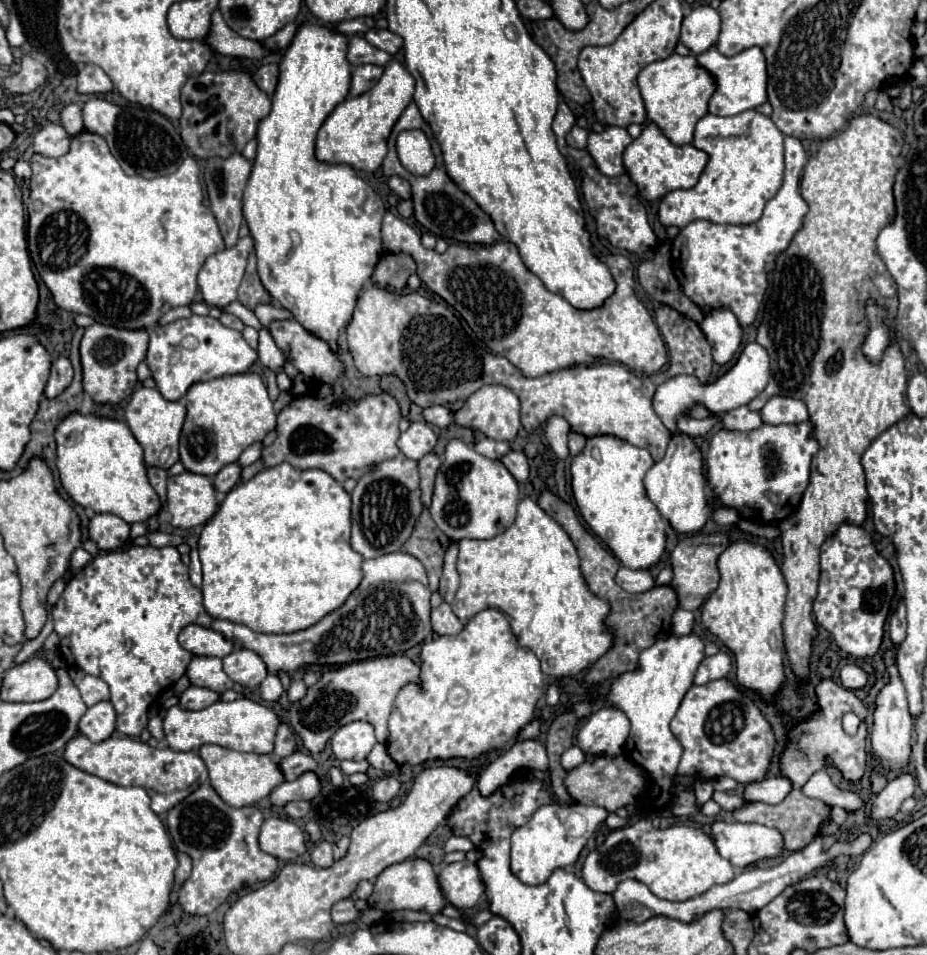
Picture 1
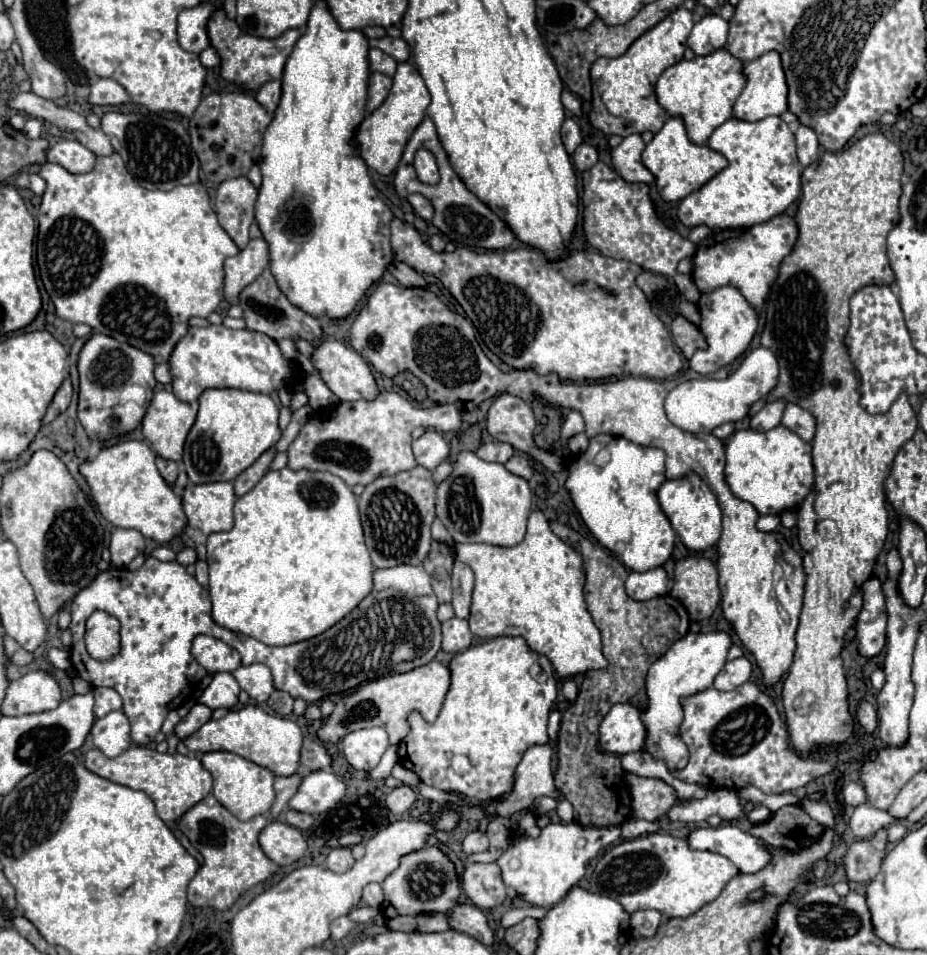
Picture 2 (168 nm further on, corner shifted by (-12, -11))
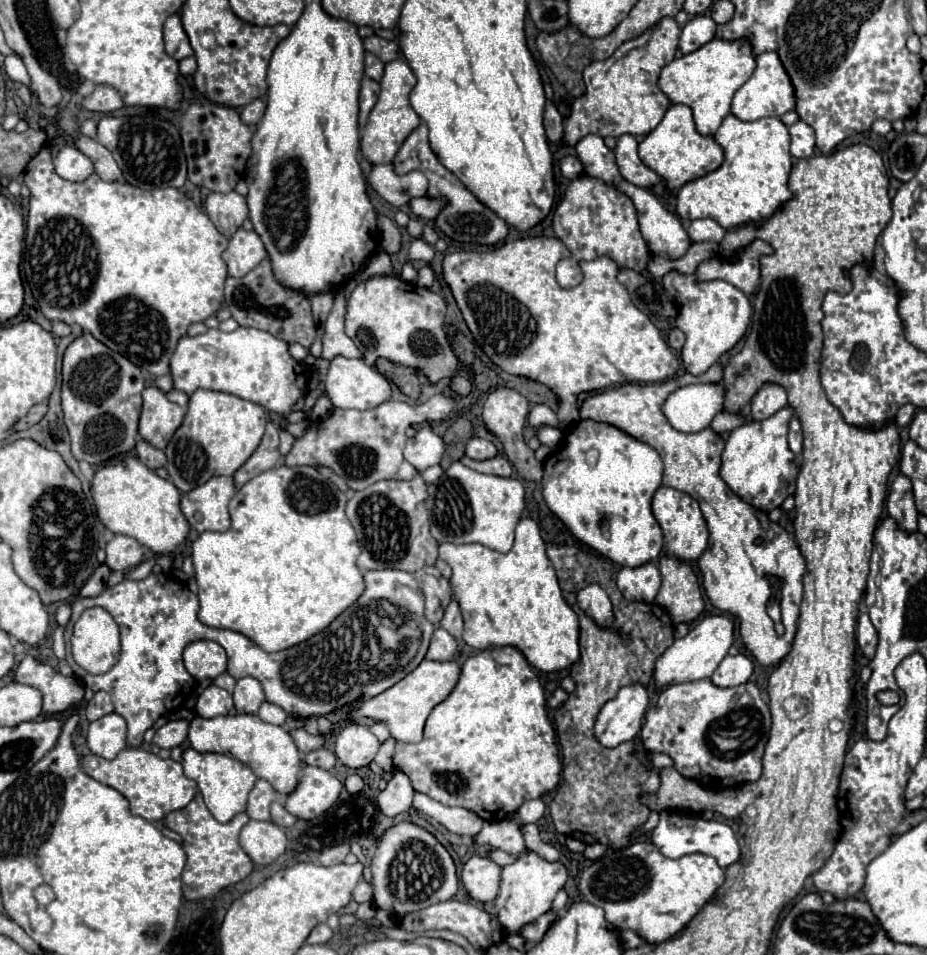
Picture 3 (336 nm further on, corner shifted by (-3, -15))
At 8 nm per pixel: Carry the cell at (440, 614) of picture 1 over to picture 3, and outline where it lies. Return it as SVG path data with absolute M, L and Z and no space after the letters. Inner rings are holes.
M436 628L426 658L428 660L452 660L452 656L456 654L456 648L458 648L456 638L448 634L444 628Z

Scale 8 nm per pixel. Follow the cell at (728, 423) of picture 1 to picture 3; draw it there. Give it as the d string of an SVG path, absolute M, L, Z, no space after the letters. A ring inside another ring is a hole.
M764 384L758 394L752 398L752 406L750 406L750 418L760 422L766 420L770 416L774 416L778 410L786 408L786 392L782 386L778 384Z

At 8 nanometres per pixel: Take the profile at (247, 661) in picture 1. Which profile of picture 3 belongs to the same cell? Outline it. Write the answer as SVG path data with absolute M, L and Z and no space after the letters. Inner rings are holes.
M252 676L238 678L232 698L234 698L234 706L238 712L258 712L260 704L264 702L262 684Z

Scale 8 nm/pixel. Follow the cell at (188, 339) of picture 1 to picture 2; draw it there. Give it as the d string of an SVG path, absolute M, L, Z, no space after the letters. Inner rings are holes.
M223 324L189 328L187 336L171 354L169 370L173 376L173 392L183 402L195 402L207 388L239 388L271 394L281 388L293 388L299 380L299 366L281 354L273 338L247 328L231 330Z

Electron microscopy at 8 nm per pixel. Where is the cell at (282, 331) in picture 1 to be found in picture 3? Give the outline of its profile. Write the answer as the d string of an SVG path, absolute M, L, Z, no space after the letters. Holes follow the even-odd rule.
M336 356L334 360L330 360L328 372L324 376L324 386L326 386L328 398L332 400L332 404L336 408L368 410L368 408L374 408L374 406L390 400L390 394L392 394L390 382L382 374L378 374L374 368L366 366L358 358L344 358L344 356Z

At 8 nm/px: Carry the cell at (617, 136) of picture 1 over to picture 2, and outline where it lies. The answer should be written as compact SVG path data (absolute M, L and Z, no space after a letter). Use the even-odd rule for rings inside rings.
M631 134L623 138L623 142L617 148L613 148L611 154L613 168L615 172L619 172L619 176L623 176L623 180L645 182L645 184L651 184L655 180L655 176L641 162L643 150L645 150L645 142L641 140L641 134Z

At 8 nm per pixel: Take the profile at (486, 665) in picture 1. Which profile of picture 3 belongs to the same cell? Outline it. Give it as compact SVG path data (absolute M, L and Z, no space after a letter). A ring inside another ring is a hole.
M498 646L498 648L486 648L474 656L470 656L462 666L460 666L460 678L458 678L458 684L454 686L452 694L440 702L428 716L426 720L426 728L424 728L424 738L418 742L418 744L408 744L408 742L396 742L396 752L394 752L394 768L404 772L414 790L430 796L432 800L436 802L442 802L444 806L462 806L462 808L468 808L472 812L476 812L480 818L488 820L488 822L496 822L496 820L504 820L506 814L512 814L516 812L522 802L526 800L532 800L532 798L540 798L544 792L550 792L558 786L560 782L560 758L558 758L558 746L556 746L556 734L554 734L554 728L548 720L548 712L546 712L546 700L544 700L544 690L542 690L542 684L538 680L538 676L534 674L532 666L528 664L528 660L524 658L524 654L514 648L514 646Z

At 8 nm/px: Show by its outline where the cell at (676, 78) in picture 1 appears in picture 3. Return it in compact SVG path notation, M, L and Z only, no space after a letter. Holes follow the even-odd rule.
M714 38L696 52L676 58L668 66L664 66L658 78L658 88L670 98L672 104L684 104L692 108L696 130L702 136L710 136L720 128L724 116L730 112L734 92L752 76L754 68L756 62L748 40L726 42Z

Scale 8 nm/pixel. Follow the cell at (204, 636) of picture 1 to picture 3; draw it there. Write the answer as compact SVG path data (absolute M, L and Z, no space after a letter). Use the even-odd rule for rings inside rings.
M198 640L186 646L184 650L184 666L196 678L216 678L226 672L226 652L218 642L212 640Z

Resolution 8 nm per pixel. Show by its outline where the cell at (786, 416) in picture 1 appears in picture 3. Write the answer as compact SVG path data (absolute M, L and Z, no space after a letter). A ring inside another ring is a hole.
M796 416L790 420L788 442L790 442L790 450L792 450L794 454L800 454L800 450L802 450L802 428L800 428L800 422L798 422Z

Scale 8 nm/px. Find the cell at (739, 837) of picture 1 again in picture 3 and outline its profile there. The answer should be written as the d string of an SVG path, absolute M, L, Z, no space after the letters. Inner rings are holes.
M670 810L662 812L658 828L652 830L652 842L668 858L682 858L686 854L700 852L700 854L714 856L722 868L728 868L730 864L740 860L740 846L738 846L738 840L736 840L736 834L732 832L732 828L718 820L704 820L698 814L670 812Z

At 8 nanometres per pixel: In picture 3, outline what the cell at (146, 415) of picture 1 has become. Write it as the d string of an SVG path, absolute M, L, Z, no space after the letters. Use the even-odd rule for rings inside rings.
M156 386L146 388L142 392L142 398L144 406L140 414L138 434L148 444L164 450L174 432L180 428L186 412L178 404L170 402L166 394Z

